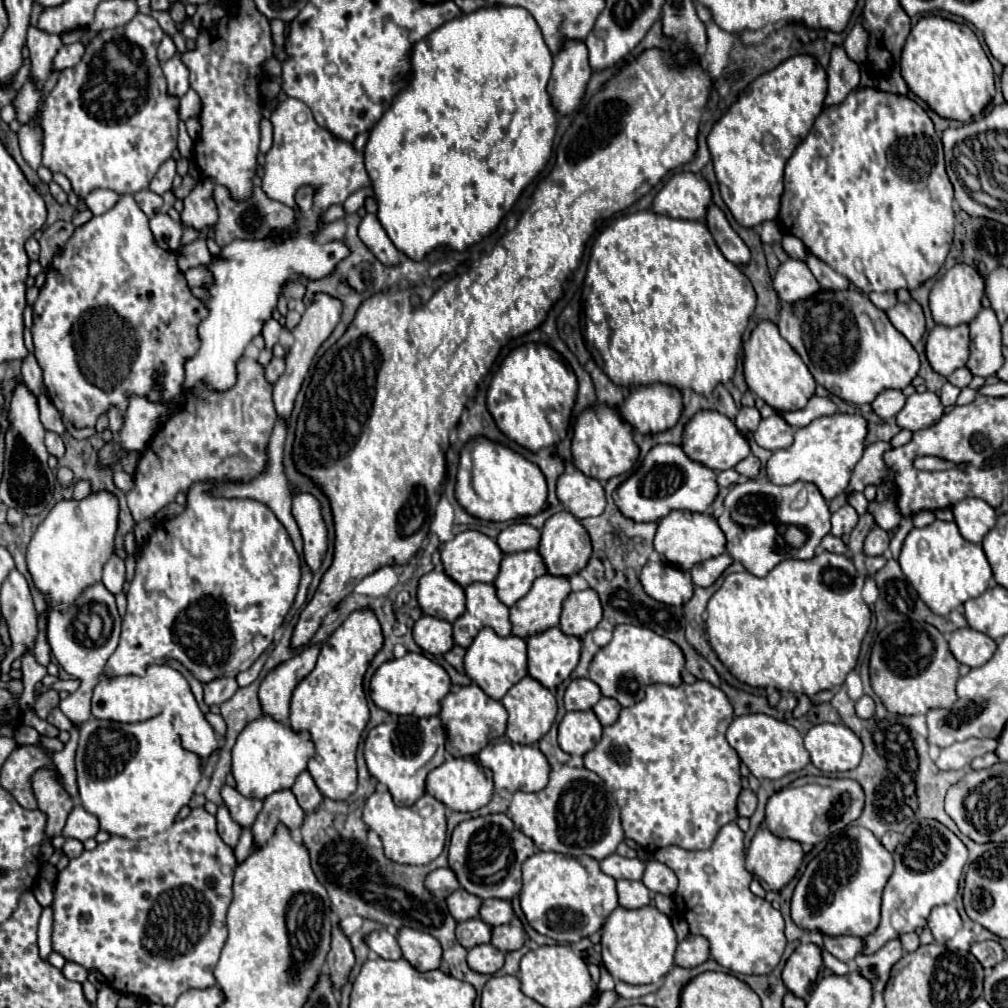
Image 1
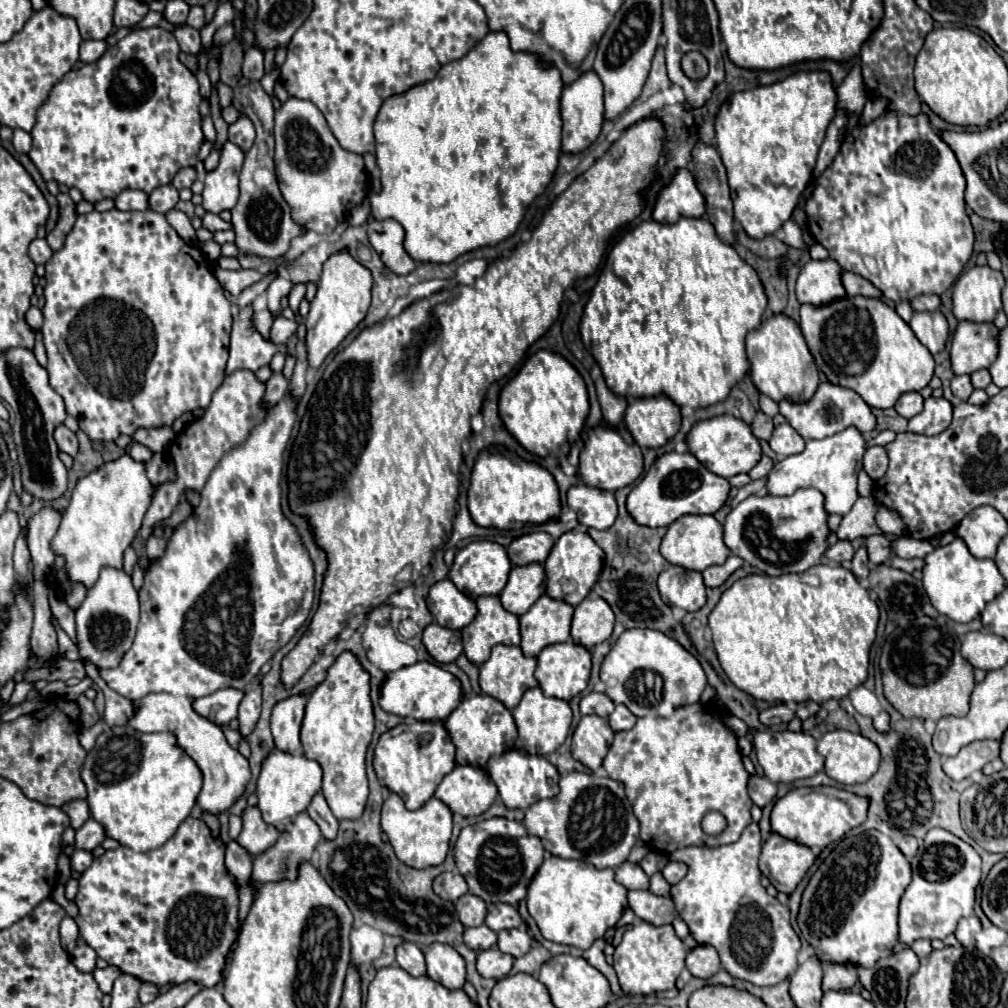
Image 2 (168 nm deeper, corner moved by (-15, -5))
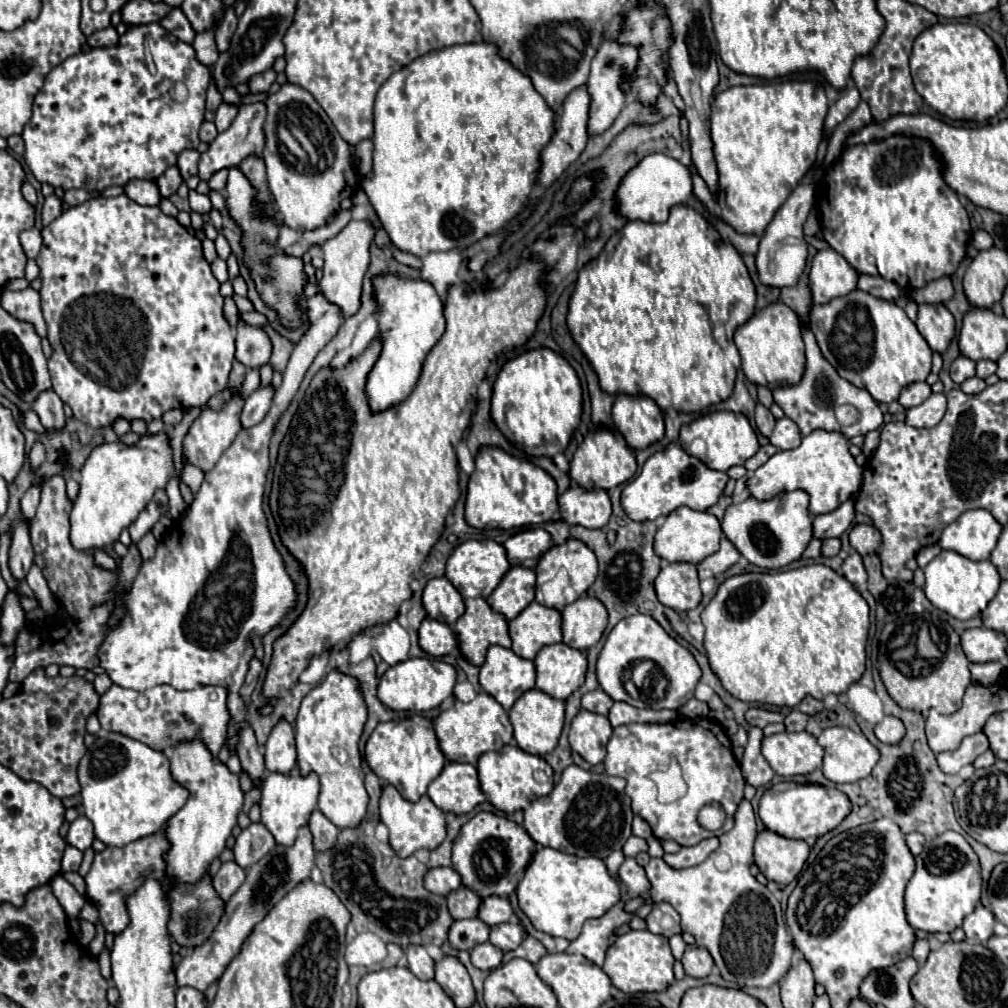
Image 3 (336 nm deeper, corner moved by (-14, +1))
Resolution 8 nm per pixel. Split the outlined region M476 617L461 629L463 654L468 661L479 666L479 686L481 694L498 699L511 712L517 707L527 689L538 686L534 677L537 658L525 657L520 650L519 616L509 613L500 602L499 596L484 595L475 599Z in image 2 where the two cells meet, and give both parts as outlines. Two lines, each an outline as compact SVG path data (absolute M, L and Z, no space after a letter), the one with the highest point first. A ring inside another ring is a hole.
M484 595L475 599L477 608L476 617L464 629L461 629L463 644L463 654L468 661L480 666L487 661L491 654L491 649L495 645L502 644L508 646L519 646L521 643L519 616L509 613L500 602L499 596Z
M498 644L492 647L487 661L479 666L479 686L481 694L490 695L498 699L511 712L517 707L527 689L538 686L534 677L537 666L537 658L525 657L520 646L508 646Z

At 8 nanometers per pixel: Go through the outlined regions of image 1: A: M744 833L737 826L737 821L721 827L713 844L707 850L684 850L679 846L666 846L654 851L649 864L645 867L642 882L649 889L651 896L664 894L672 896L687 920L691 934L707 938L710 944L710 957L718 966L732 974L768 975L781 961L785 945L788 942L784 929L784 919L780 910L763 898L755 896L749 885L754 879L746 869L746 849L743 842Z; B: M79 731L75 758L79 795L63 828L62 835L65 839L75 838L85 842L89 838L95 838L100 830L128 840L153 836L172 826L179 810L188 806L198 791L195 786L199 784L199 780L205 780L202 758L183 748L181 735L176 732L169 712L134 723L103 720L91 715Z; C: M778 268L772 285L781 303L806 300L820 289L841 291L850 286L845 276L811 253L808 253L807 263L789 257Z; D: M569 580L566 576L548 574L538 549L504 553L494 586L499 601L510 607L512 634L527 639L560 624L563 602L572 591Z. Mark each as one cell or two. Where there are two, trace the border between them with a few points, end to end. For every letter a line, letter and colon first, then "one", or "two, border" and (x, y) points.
A: two, border (652, 858), (664, 863), (676, 876), (677, 886), (673, 895)
B: two, border (77, 802), (97, 818), (100, 829)
C: two, border (807, 263), (806, 266), (820, 288)
D: two, border (547, 573), (537, 577), (528, 590), (510, 607)

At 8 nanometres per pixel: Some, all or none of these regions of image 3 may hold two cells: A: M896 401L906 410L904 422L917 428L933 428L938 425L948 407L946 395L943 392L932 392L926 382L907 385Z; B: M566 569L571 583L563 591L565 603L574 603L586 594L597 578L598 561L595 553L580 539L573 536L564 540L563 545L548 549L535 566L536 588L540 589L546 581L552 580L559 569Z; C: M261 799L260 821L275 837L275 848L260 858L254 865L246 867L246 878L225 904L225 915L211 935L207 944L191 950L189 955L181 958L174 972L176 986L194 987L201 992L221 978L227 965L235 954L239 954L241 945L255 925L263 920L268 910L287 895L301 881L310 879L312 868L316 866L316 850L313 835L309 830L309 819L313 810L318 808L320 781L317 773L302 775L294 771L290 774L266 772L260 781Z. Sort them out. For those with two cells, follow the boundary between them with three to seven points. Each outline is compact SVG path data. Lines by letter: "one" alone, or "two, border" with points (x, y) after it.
A: two, border (931, 391), (919, 404), (905, 409)
B: one
C: two, border (307, 824), (304, 824), (297, 831), (294, 841), (290, 845), (276, 844)

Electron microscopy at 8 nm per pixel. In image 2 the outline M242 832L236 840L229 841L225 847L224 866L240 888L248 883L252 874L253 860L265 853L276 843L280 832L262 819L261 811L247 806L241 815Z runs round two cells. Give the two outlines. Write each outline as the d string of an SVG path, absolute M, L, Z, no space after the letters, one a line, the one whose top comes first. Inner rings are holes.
M247 806L241 815L243 822L242 832L235 841L252 856L252 860L265 853L269 847L276 843L280 832L276 827L268 825L262 819L261 811L256 807Z
M231 840L225 847L224 866L234 879L234 883L240 888L248 883L252 874L252 856L244 851L237 841Z

